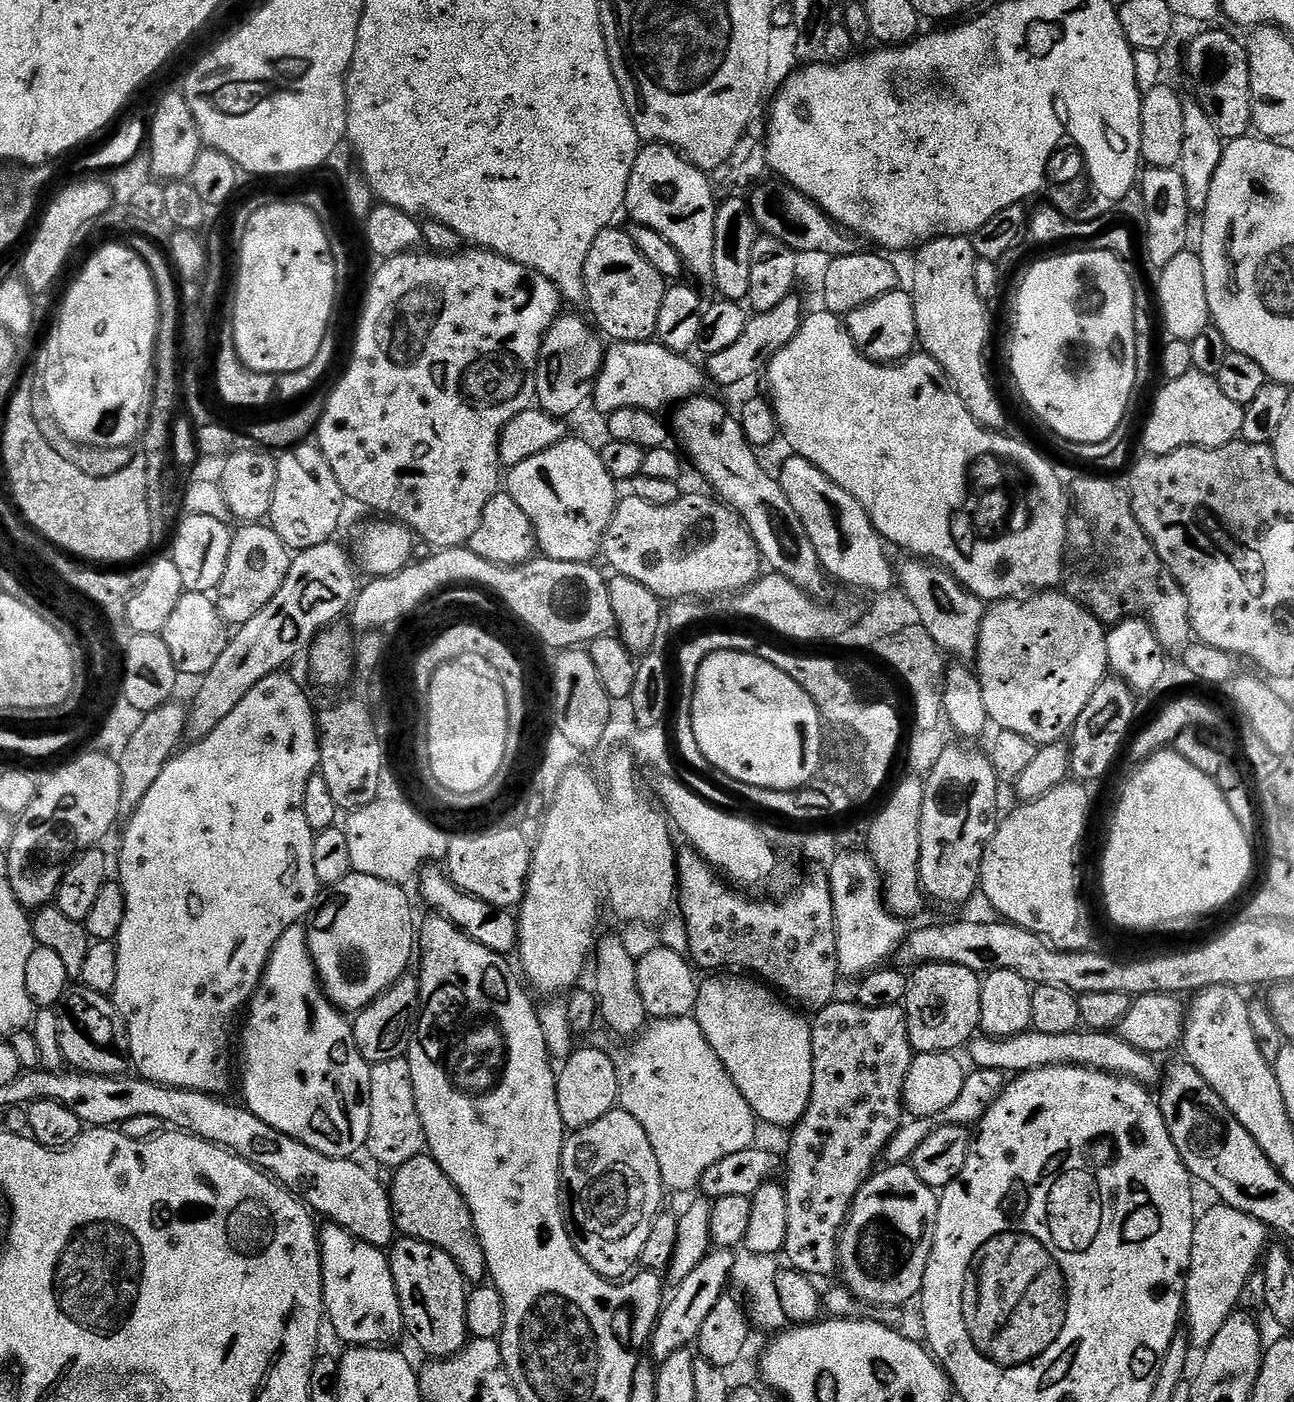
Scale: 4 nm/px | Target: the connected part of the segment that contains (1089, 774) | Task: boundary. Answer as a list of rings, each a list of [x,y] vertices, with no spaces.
[[[1105,678],[1094,690],[1090,702],[1086,702],[1086,710],[1078,718],[1078,722],[1070,733],[1072,750],[1071,775],[1077,781],[1100,780],[1112,768],[1112,763],[1125,751],[1130,737],[1133,735],[1132,723],[1136,720],[1137,693],[1125,680]]]

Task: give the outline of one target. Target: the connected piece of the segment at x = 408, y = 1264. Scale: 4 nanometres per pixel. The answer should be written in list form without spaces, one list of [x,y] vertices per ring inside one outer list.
[[[400,1238],[391,1245],[388,1261],[390,1274],[394,1276],[394,1286],[398,1290],[398,1302],[402,1306],[402,1318],[407,1335],[412,1335],[420,1343],[421,1350],[428,1355],[426,1356],[428,1358],[450,1357],[462,1351],[470,1340],[466,1322],[469,1289],[454,1258],[450,1258],[450,1254],[446,1254],[442,1249],[430,1246],[421,1240]]]

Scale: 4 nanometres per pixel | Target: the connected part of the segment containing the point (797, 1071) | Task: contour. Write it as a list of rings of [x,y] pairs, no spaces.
[[[712,974],[704,979],[699,981],[694,1019],[702,1026],[706,1042],[710,1042],[714,1054],[722,1058],[722,1066],[726,1066],[730,1078],[734,1078],[734,1086],[738,1086],[742,1098],[746,1098],[757,1121],[764,1123],[765,1120],[776,1128],[791,1129],[806,1114],[812,1101],[814,1050],[809,1017],[781,999],[767,984],[747,975]]]

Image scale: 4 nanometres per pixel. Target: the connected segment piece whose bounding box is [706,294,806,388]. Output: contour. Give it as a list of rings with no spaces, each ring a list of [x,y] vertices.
[[[793,294],[780,302],[774,310],[753,315],[749,319],[746,330],[742,332],[742,338],[730,346],[730,350],[722,350],[722,354],[714,354],[707,357],[706,376],[709,381],[721,384],[724,388],[732,388],[735,384],[744,384],[752,380],[756,375],[763,373],[768,363],[798,334],[800,322],[805,315],[806,308],[800,305],[799,295]]]

